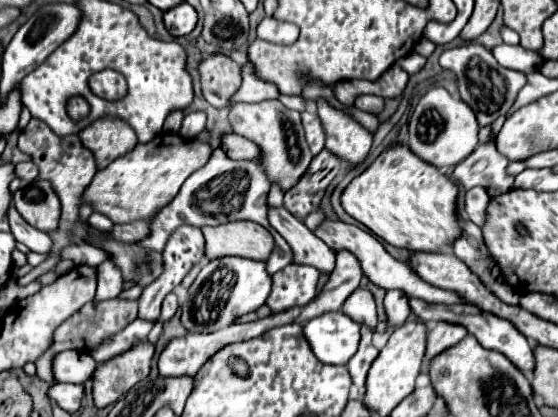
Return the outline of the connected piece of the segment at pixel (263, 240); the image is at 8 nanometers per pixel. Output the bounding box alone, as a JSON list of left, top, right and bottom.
[202,221,274,261]

